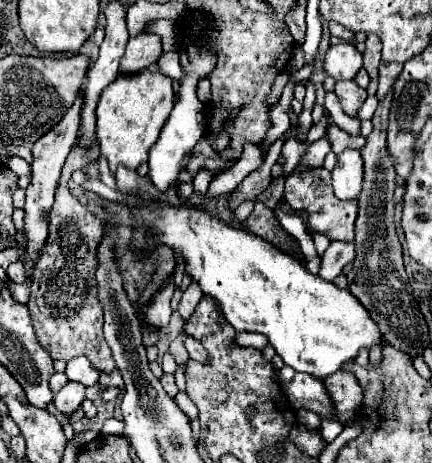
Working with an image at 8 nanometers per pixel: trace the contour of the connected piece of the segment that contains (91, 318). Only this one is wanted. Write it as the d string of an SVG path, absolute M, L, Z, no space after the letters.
M93 144L89 152L75 146L63 166L61 182L55 194L55 204L49 212L49 240L43 246L39 262L35 264L31 278L29 312L39 344L51 354L53 360L69 362L75 356L85 356L99 372L111 372L115 362L111 350L103 338L103 310L97 302L95 266L97 266L97 246L105 234L103 218L93 216L75 196L69 194L67 182L73 170L83 170L87 162L99 158L99 148Z

